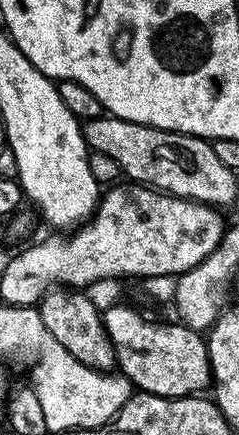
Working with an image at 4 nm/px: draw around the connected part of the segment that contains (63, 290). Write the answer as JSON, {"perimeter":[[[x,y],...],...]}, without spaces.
{"perimeter":[[[63,285],[47,291],[41,297],[38,310],[42,317],[42,325],[50,329],[50,337],[70,353],[70,357],[78,357],[82,365],[90,365],[95,371],[111,372],[116,367],[116,351],[112,348],[110,337],[104,328],[101,308],[96,308],[94,300],[80,289],[69,289]]]}

